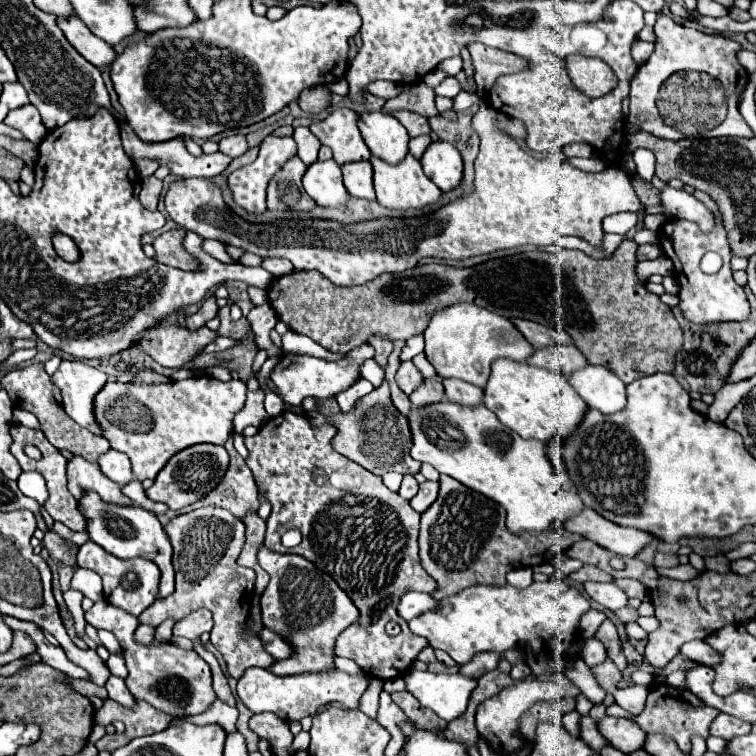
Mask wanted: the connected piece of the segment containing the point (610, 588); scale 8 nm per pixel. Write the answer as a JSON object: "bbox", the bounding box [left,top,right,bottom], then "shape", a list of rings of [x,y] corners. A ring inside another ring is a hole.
{"bbox":[585,582,627,610],"shape":[[[585,582],[585,592],[599,602],[601,606],[609,608],[609,610],[621,610],[627,606],[627,594],[623,590],[619,590],[613,582]]]}

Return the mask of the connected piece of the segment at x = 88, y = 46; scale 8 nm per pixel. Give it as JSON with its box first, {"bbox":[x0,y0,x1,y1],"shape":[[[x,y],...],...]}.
{"bbox":[57,16,117,68],"shape":[[[77,16],[57,18],[57,22],[59,22],[59,28],[65,32],[67,40],[93,66],[97,66],[97,68],[109,66],[117,58],[115,48],[109,46],[109,44],[105,44],[105,40],[97,38],[93,32],[89,32],[89,28],[85,28],[85,24]]]}

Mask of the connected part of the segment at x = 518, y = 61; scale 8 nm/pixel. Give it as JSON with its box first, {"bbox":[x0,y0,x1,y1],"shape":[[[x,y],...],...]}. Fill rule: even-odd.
{"bbox":[469,42,527,98],"shape":[[[479,42],[469,44],[469,52],[473,58],[473,68],[475,68],[477,94],[481,98],[485,98],[485,94],[493,88],[493,84],[499,76],[521,72],[527,66],[527,60],[523,60],[521,56],[509,54],[503,50],[495,50],[495,48],[483,46]]]}

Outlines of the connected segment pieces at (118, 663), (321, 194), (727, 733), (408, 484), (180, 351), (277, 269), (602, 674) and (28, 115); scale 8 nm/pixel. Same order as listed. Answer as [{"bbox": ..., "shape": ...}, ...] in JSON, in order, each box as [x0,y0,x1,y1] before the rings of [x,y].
[{"bbox":[106,649,128,679],"shape":[[[121,649],[120,654],[111,654],[106,661],[106,664],[112,675],[125,679],[128,671],[124,659],[124,650]]]},{"bbox":[303,160,351,208],"shape":[[[333,160],[311,164],[303,176],[303,188],[323,208],[343,208],[351,198],[343,184],[341,168]]]},{"bbox":[711,714,751,740],"shape":[[[719,714],[713,724],[711,724],[711,736],[719,736],[719,738],[725,738],[725,740],[731,740],[735,736],[745,736],[751,732],[751,726],[737,720],[735,716],[729,716],[729,714]]]},{"bbox":[399,476,417,500],"shape":[[[405,476],[403,482],[401,482],[401,488],[399,488],[399,494],[405,498],[405,500],[411,500],[415,494],[417,494],[417,480],[413,476]]]},{"bbox":[143,326,219,368],"shape":[[[169,326],[169,330],[149,330],[143,336],[143,348],[147,354],[157,360],[161,366],[181,368],[189,362],[203,346],[213,342],[219,334],[202,326],[197,332],[189,332],[187,328],[179,330],[177,326]]]},{"bbox":[261,258,294,278],"shape":[[[265,258],[261,266],[265,270],[269,270],[271,274],[275,274],[277,278],[294,271],[293,264],[289,260],[285,260],[285,258]]]},{"bbox":[591,660,623,694],"shape":[[[605,660],[603,664],[597,664],[597,666],[591,666],[591,672],[595,676],[595,680],[599,682],[599,686],[607,692],[607,694],[613,694],[617,690],[617,684],[623,680],[623,674],[621,670],[613,664],[613,660]]]},{"bbox":[3,104,47,144],"shape":[[[27,104],[25,108],[11,110],[3,122],[7,126],[17,128],[19,132],[23,132],[25,138],[31,140],[33,144],[41,144],[41,140],[47,134],[47,128],[43,126],[41,116],[39,116],[39,112],[37,112],[37,108],[33,104]]]}]

